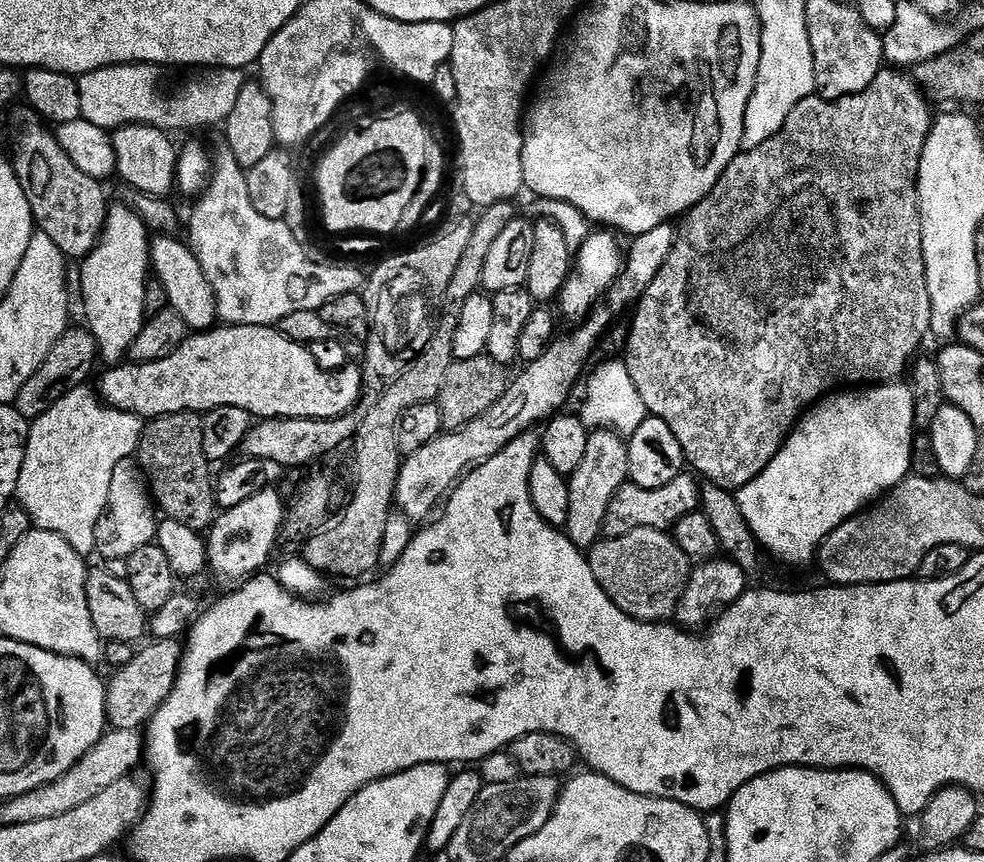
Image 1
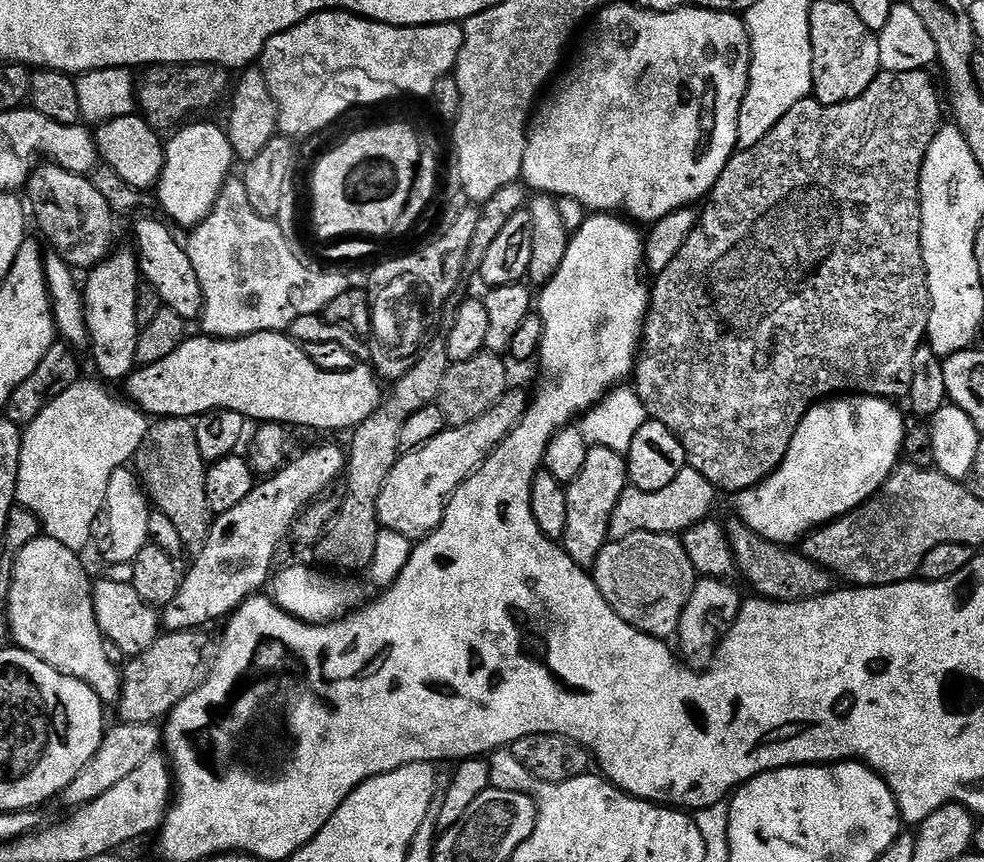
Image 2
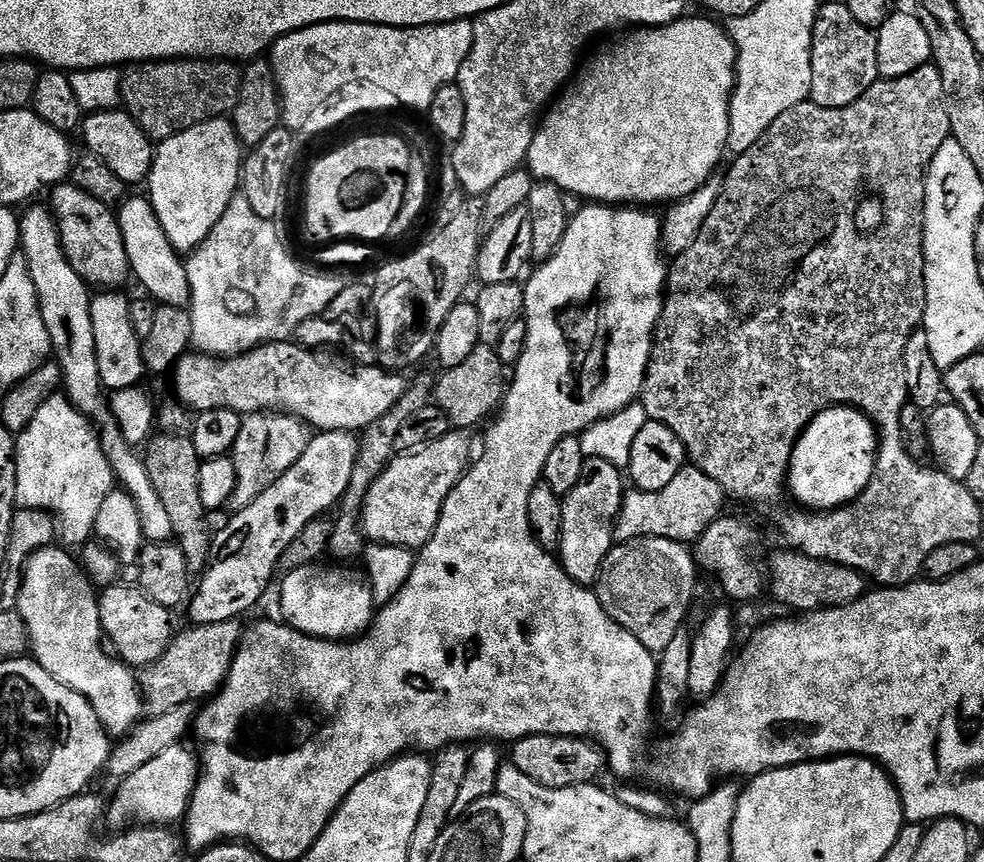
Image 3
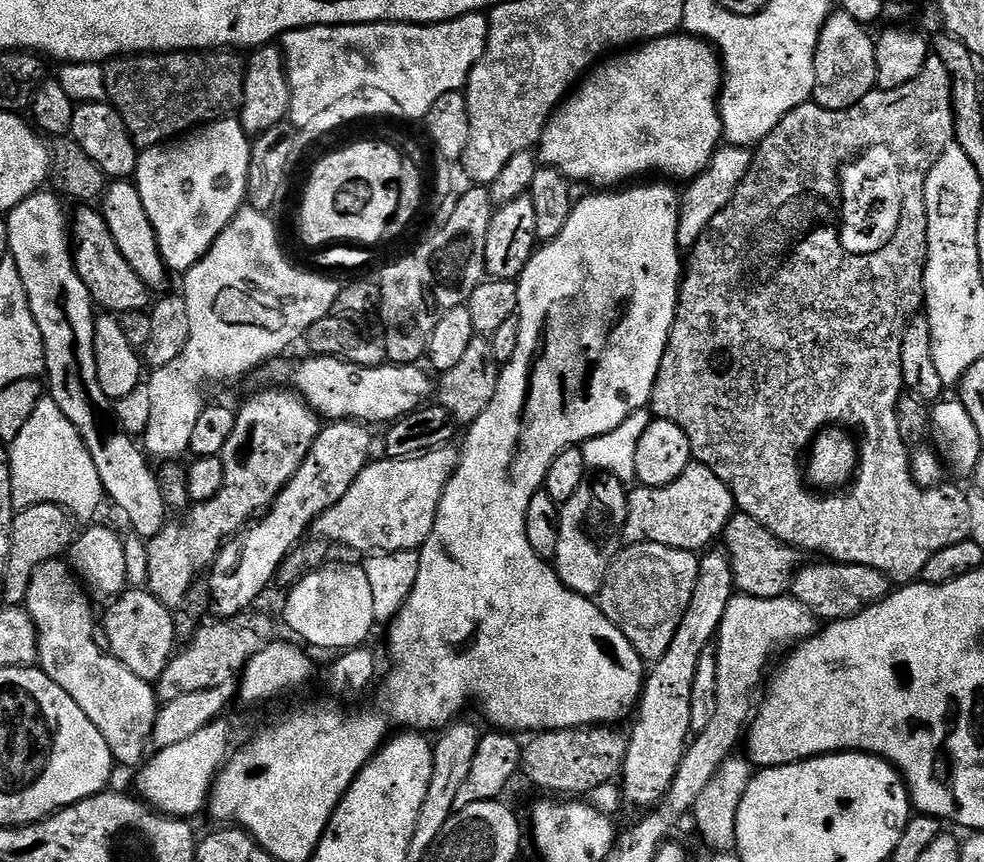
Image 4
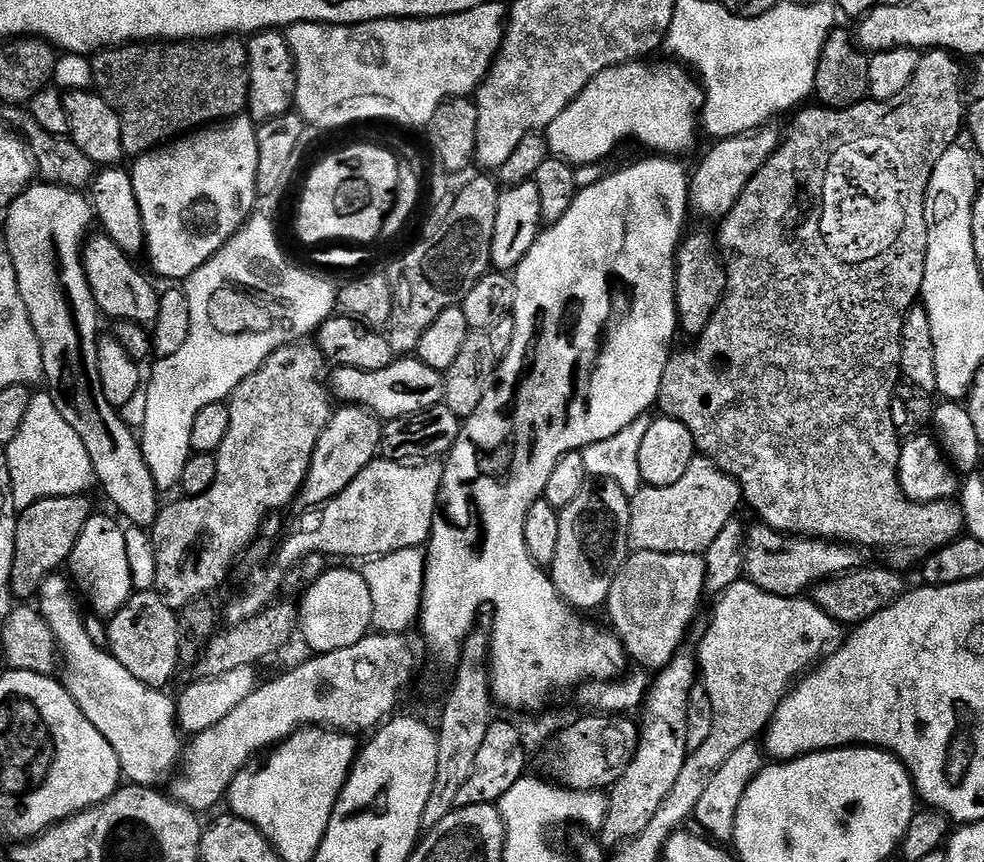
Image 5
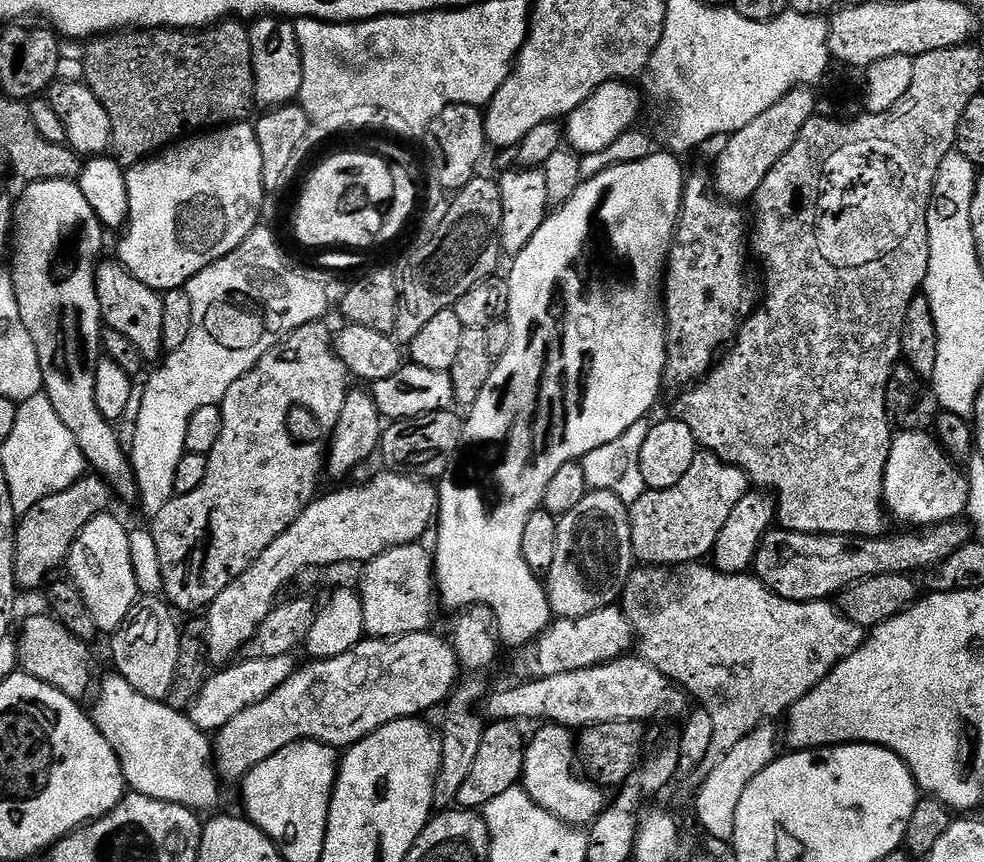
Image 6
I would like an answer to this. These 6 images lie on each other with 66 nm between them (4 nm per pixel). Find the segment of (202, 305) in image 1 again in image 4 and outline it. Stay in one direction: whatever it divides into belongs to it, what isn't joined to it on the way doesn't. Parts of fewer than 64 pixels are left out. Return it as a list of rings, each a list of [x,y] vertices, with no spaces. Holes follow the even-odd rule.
[[[131,179],[112,180],[102,197],[102,211],[106,226],[110,226],[110,234],[114,234],[114,242],[118,242],[122,258],[130,262],[134,274],[138,274],[138,278],[142,278],[142,282],[150,290],[162,287],[170,279],[170,273],[164,265],[150,214],[146,214],[146,206],[142,206],[142,194],[138,194],[135,183]]]

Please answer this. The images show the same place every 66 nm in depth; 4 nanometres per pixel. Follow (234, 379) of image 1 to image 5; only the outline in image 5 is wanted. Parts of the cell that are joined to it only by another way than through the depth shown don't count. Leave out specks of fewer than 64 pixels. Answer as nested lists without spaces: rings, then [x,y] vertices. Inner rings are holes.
[[[396,358],[384,370],[370,370],[337,367],[336,373],[330,376],[330,392],[341,405],[356,405],[367,408],[381,421],[402,418],[410,414],[418,414],[427,408],[435,408],[444,403],[444,373],[426,366],[415,358]]]

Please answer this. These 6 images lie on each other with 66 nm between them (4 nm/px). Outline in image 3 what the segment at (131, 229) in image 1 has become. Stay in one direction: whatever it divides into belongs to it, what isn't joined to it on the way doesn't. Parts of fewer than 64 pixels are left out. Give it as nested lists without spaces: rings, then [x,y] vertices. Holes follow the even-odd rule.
[[[104,290],[99,294],[92,296],[92,305],[90,306],[90,322],[94,322],[94,350],[98,358],[98,374],[100,383],[104,385],[109,393],[115,394],[135,388],[141,383],[140,379],[146,376],[146,369],[142,362],[142,350],[140,349],[140,339],[138,334],[134,334],[134,326],[130,323],[130,303],[129,297],[124,297],[125,293],[120,290]]]

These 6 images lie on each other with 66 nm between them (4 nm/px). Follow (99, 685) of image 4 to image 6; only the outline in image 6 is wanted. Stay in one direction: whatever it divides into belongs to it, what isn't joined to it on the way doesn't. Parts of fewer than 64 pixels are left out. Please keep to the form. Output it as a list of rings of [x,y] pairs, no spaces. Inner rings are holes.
[[[111,674],[100,684],[100,697],[96,700],[96,709],[90,715],[99,730],[110,742],[114,754],[124,772],[124,783],[138,794],[146,794],[150,798],[158,798],[162,802],[174,802],[184,808],[201,810],[212,808],[220,800],[221,777],[214,767],[214,744],[209,733],[203,732],[183,712],[174,710],[166,702],[151,700],[134,690],[130,682],[126,682],[118,674]]]

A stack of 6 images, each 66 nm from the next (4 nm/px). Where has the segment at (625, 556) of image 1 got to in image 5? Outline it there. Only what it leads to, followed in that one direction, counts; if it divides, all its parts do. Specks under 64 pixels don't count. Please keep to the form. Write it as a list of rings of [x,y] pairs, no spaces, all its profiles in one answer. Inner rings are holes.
[[[633,551],[629,555],[610,586],[606,611],[633,665],[659,670],[681,651],[680,643],[700,608],[700,599],[706,596],[705,578],[706,566],[700,554]]]

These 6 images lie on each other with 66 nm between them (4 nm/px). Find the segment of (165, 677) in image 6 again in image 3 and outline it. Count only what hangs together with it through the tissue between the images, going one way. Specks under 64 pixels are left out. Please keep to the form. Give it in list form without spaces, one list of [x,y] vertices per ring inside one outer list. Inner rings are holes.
[[[113,582],[99,593],[100,627],[102,632],[115,641],[115,645],[123,663],[136,670],[143,670],[149,664],[158,662],[162,654],[172,643],[174,627],[173,613],[167,608],[158,606],[158,602],[144,593],[139,586]]]

